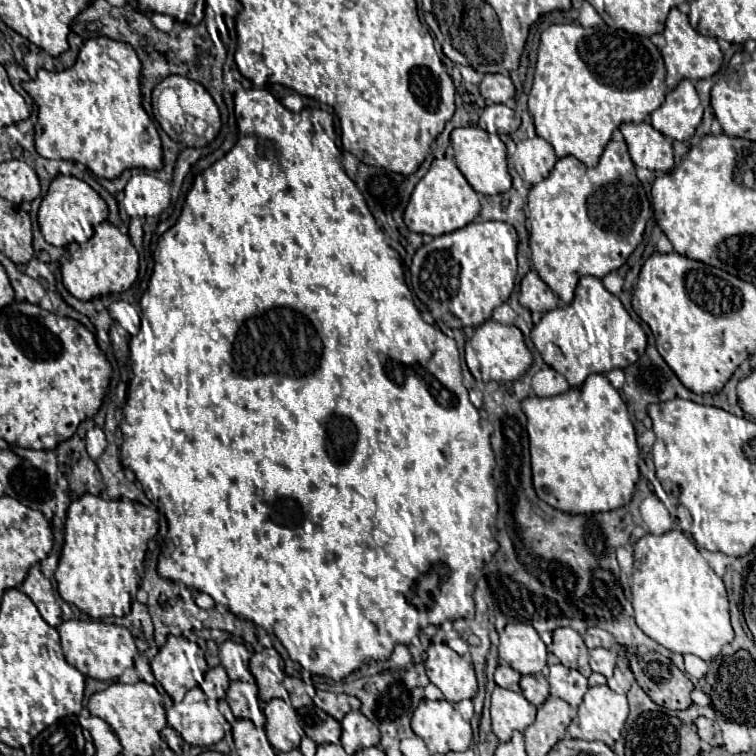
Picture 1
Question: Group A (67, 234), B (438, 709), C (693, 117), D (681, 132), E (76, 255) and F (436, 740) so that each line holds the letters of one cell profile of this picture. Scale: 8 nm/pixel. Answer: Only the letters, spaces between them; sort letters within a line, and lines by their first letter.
A
B F
C D
E

